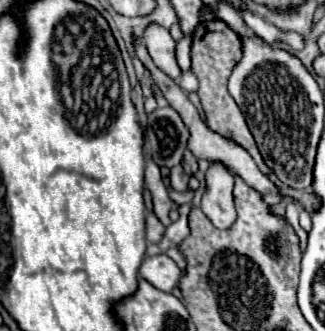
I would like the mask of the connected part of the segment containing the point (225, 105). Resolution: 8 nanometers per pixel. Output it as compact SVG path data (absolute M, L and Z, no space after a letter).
M214 18L214 20L204 20L196 26L194 48L192 48L192 72L200 80L198 96L202 100L202 108L204 108L204 114L206 114L206 124L210 128L214 128L216 132L222 132L226 138L234 140L242 148L246 148L250 152L250 156L254 158L254 162L258 164L258 168L262 172L270 172L270 168L264 164L264 160L262 160L262 156L256 148L256 142L254 142L252 134L246 126L246 120L244 120L240 108L236 106L234 98L226 90L228 76L230 76L234 64L238 64L238 56L240 56L240 36L228 24Z

